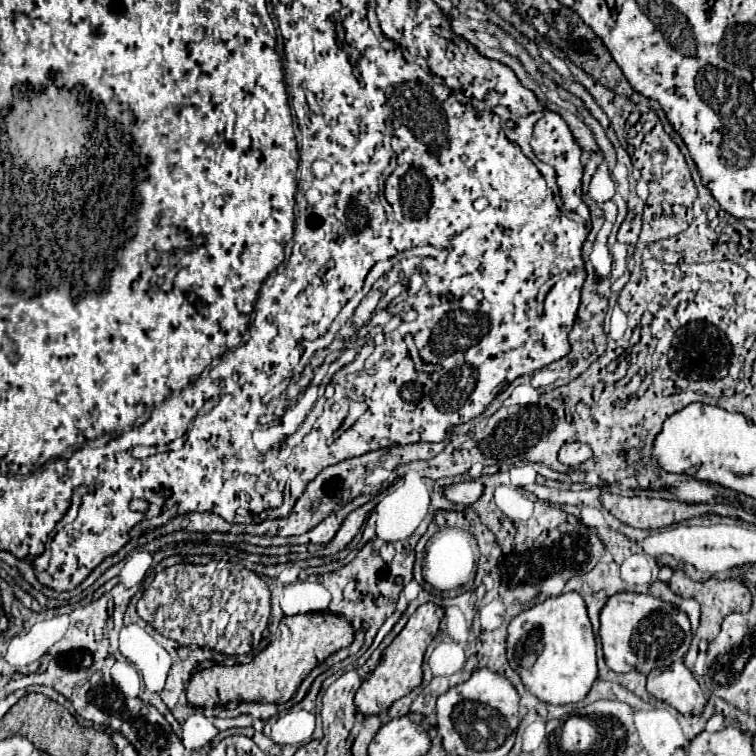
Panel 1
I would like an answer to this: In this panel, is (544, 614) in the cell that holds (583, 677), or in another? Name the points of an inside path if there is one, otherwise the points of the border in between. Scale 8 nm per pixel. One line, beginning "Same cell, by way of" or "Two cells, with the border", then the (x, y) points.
Same cell, by way of (584, 672)

